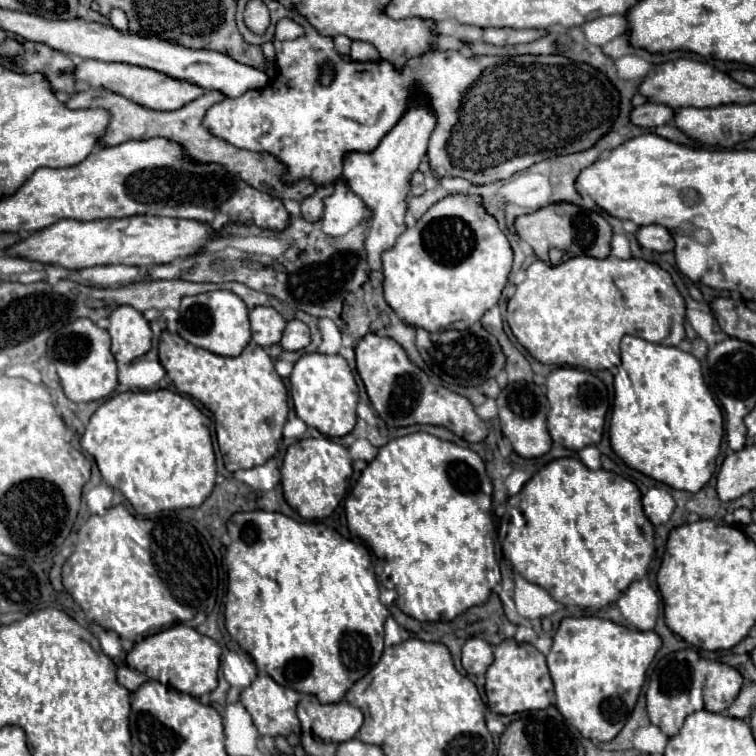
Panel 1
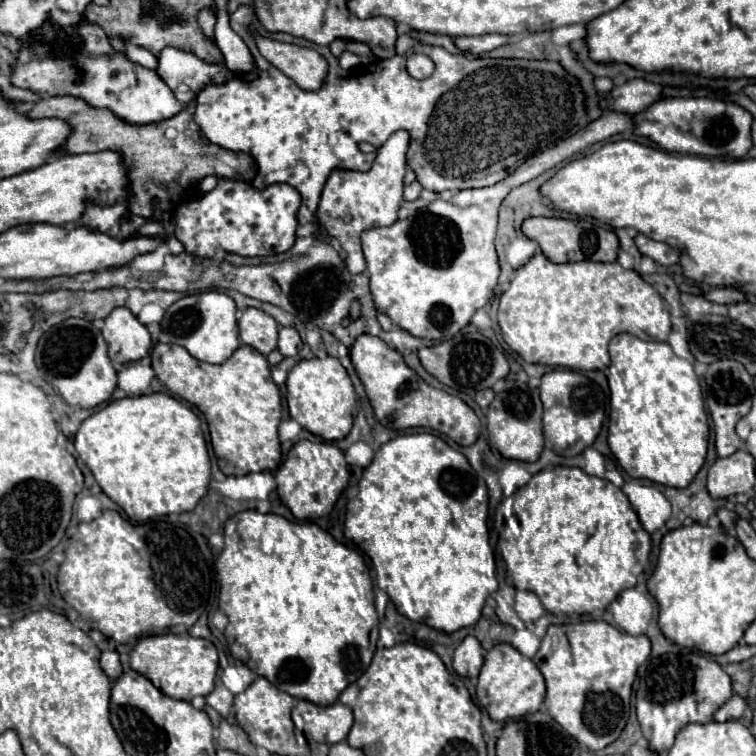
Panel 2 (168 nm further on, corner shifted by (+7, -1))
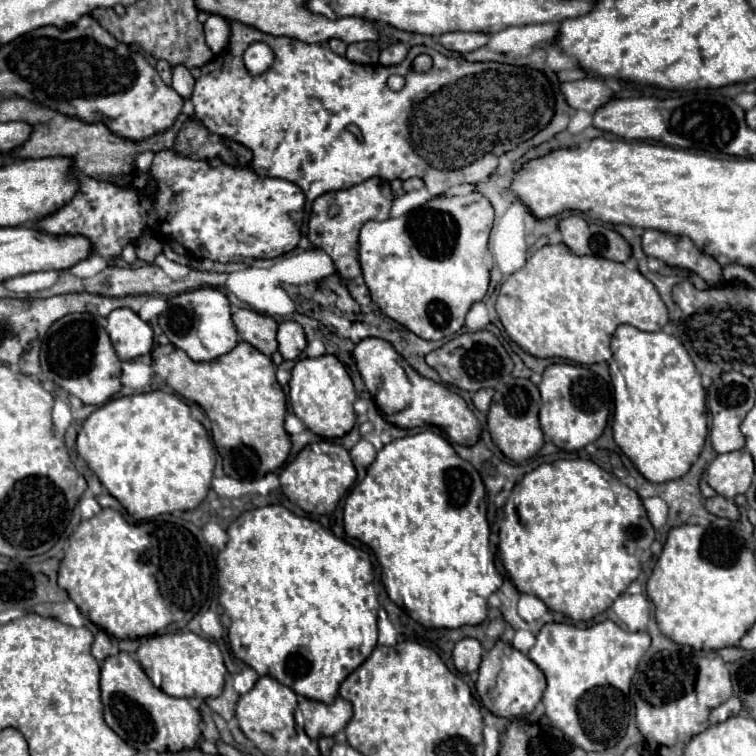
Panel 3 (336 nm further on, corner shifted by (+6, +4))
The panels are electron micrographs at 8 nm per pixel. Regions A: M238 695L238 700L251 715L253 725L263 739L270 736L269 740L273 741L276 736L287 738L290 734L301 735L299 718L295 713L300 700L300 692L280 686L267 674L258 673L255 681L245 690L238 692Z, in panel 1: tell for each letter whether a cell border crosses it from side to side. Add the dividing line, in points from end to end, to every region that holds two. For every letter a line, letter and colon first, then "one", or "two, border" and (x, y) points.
A: one

